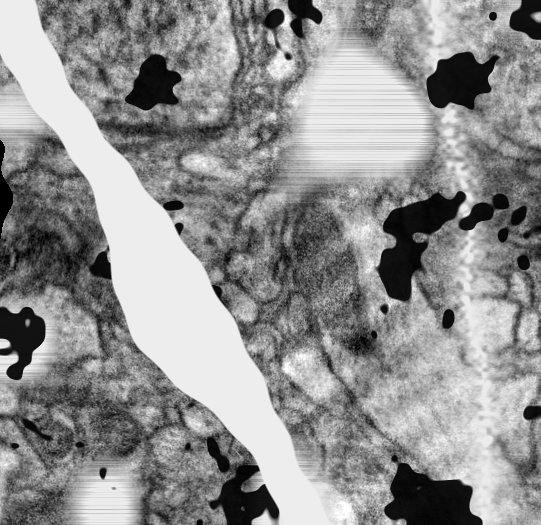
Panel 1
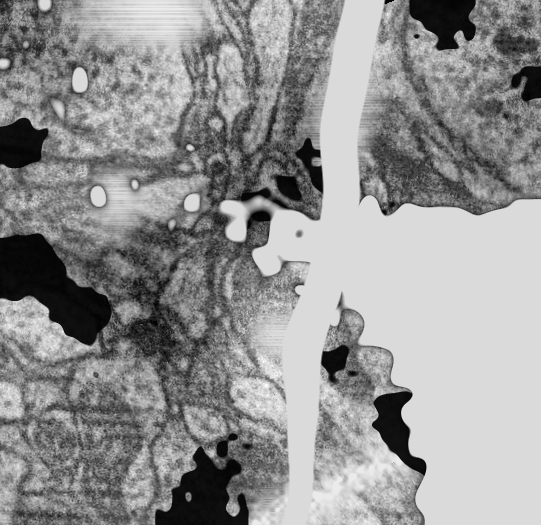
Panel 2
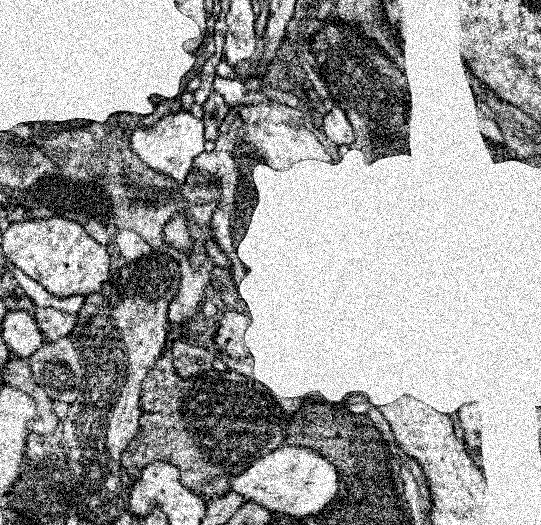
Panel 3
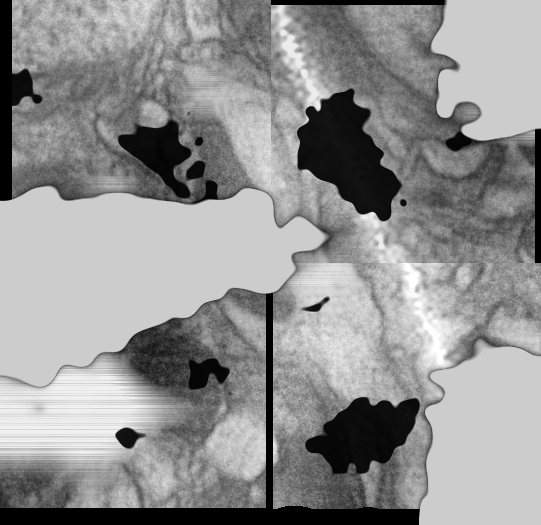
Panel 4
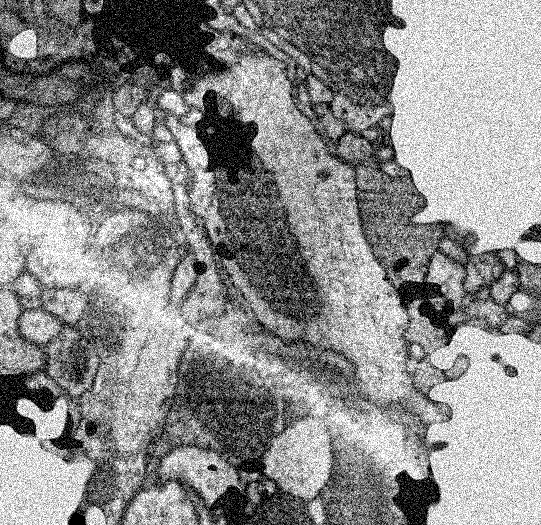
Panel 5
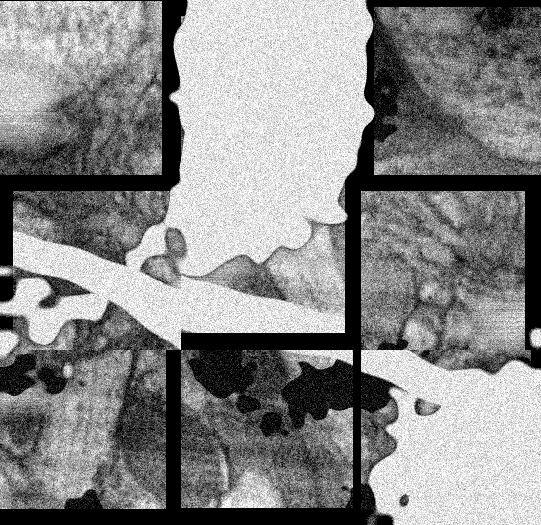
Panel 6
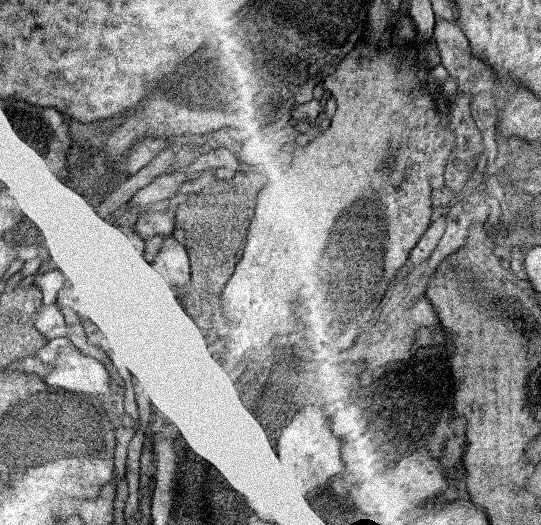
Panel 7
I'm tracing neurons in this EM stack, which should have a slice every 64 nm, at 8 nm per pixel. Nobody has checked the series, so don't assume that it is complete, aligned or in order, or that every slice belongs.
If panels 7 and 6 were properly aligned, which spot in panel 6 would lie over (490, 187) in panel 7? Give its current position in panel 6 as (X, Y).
(117, 215)

